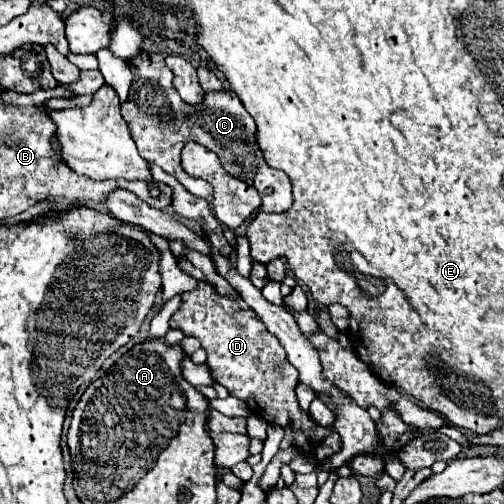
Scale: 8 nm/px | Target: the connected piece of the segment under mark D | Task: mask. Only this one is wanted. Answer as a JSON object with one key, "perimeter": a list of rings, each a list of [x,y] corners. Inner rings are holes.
{"perimeter":[[[198,283],[198,287],[190,293],[182,293],[182,307],[172,315],[170,327],[178,327],[184,331],[184,335],[194,335],[200,339],[202,349],[208,353],[208,367],[214,375],[214,379],[230,389],[230,395],[246,401],[250,411],[258,417],[262,417],[268,423],[276,423],[282,429],[292,427],[292,445],[308,459],[316,461],[316,465],[326,463],[332,455],[340,453],[340,437],[334,429],[326,429],[312,421],[308,411],[304,411],[296,401],[295,387],[298,384],[298,371],[287,359],[287,354],[280,341],[264,327],[264,323],[256,317],[256,313],[244,303],[234,301],[228,297],[222,297],[216,293],[216,289],[208,283]]]}

